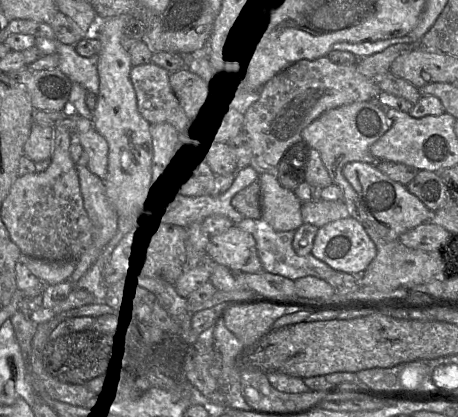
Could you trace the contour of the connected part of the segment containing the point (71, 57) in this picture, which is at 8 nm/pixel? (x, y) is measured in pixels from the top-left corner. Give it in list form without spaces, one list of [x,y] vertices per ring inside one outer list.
[[[58,44],[58,69],[63,72],[72,83],[79,83],[88,93],[98,94],[98,55],[83,57],[79,55],[74,45]]]

